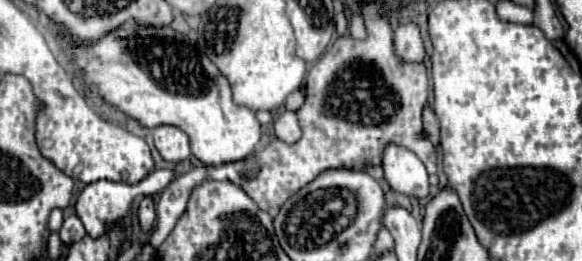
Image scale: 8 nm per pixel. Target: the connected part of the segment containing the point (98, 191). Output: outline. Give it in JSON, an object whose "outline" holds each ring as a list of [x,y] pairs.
{"outline":[[[122,181],[88,183],[76,199],[76,215],[84,223],[90,237],[98,237],[118,221],[122,221],[134,199],[134,189]]]}

